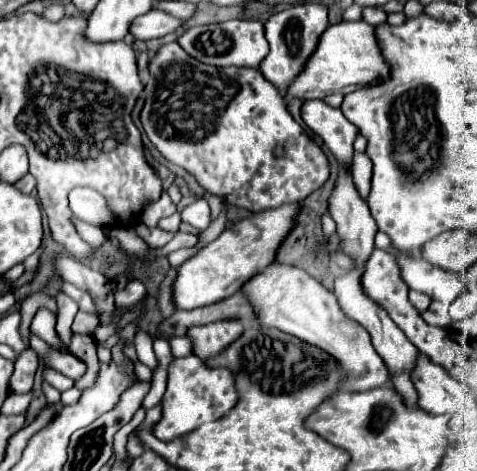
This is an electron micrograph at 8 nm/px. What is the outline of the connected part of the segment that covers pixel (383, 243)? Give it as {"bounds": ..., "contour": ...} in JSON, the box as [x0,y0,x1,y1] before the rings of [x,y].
{"bounds":[375,232,399,254],"contour":[[[377,232],[377,236],[375,236],[375,248],[385,250],[385,252],[389,252],[389,254],[399,254],[397,248],[393,248],[391,238],[389,238],[387,234],[383,234],[383,232]]]}

